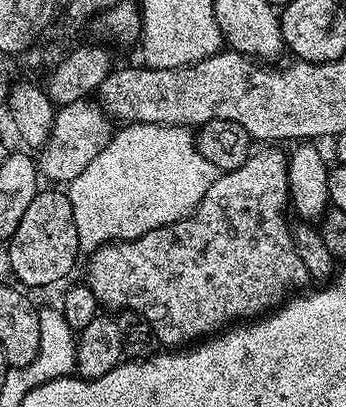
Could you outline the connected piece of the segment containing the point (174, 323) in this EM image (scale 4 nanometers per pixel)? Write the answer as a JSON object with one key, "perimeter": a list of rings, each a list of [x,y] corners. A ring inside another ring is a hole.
{"perimeter":[[[266,146],[263,148],[266,148],[263,152],[255,151],[251,154],[248,162],[244,162],[244,166],[240,166],[240,170],[219,174],[212,182],[212,186],[208,186],[208,194],[204,194],[202,201],[183,220],[165,224],[156,230],[148,230],[148,234],[138,236],[135,240],[115,240],[113,244],[103,244],[95,252],[89,253],[90,280],[88,279],[88,287],[91,294],[98,299],[99,305],[106,310],[114,310],[110,308],[127,308],[130,312],[139,312],[140,315],[146,316],[147,325],[145,324],[145,327],[149,329],[157,343],[158,340],[162,343],[159,345],[182,346],[187,342],[198,342],[203,338],[209,338],[223,331],[227,326],[235,323],[234,316],[242,316],[238,318],[254,318],[267,310],[277,309],[287,299],[288,293],[286,291],[290,287],[298,288],[302,283],[307,283],[306,267],[300,258],[298,248],[294,244],[292,224],[286,221],[286,208],[288,212],[288,205],[290,204],[288,166],[286,165],[288,156],[285,151],[282,153],[278,149],[281,147],[278,146]]]}

